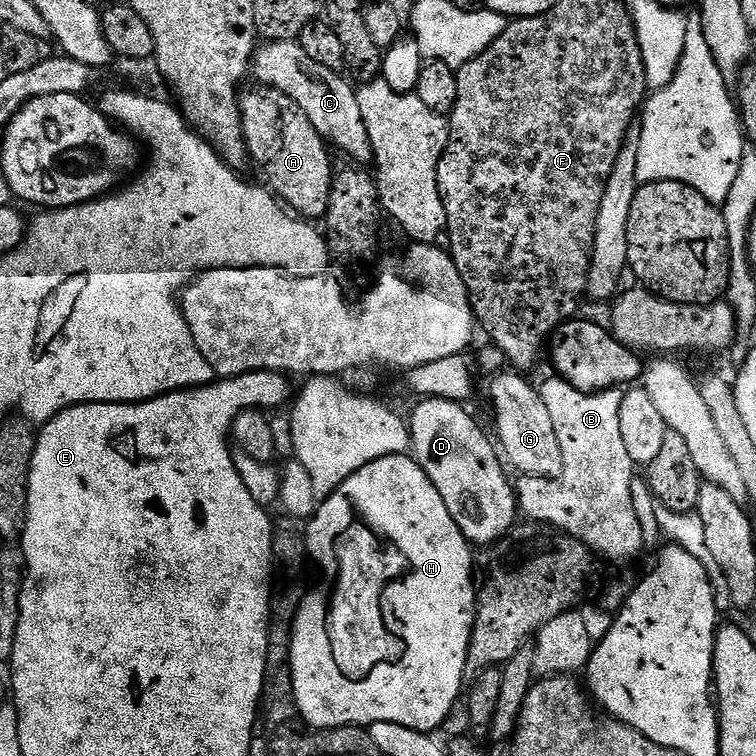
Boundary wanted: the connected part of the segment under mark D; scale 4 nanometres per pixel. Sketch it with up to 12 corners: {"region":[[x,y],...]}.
{"region":[[427,398],[411,455],[473,545],[518,520],[497,445],[464,404]]}

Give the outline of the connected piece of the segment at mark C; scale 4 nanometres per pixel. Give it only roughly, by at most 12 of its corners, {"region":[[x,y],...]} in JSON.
{"region":[[296,40],[264,42],[251,71],[294,98],[333,149],[373,163],[357,89]]}

